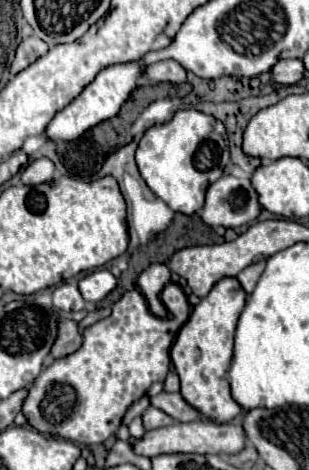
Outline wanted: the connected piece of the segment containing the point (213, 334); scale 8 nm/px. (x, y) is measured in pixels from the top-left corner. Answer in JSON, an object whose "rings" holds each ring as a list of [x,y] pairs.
{"rings":[[[236,277],[220,279],[212,287],[212,291],[194,307],[192,315],[178,331],[178,337],[170,351],[174,369],[180,375],[182,397],[192,407],[198,407],[198,411],[202,411],[204,417],[214,419],[218,423],[234,421],[242,413],[242,407],[232,399],[230,393],[228,369],[232,363],[234,329],[244,305],[246,305],[246,293],[240,281]]]}

